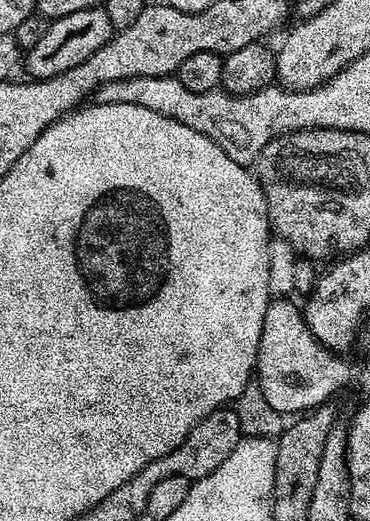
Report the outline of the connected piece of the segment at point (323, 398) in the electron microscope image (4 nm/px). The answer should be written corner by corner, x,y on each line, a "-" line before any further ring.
276,299
270,303
261,330
255,367
256,381
264,397
284,417
294,417
329,402
352,377
345,358
316,341
307,327
305,314
290,301

